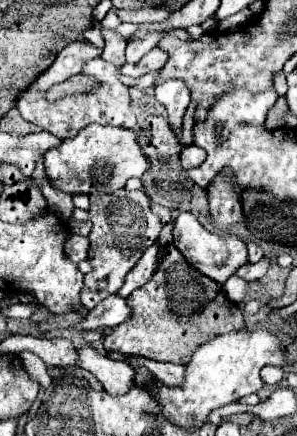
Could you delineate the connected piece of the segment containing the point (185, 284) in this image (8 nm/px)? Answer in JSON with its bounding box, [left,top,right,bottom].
[104,203,244,365]

